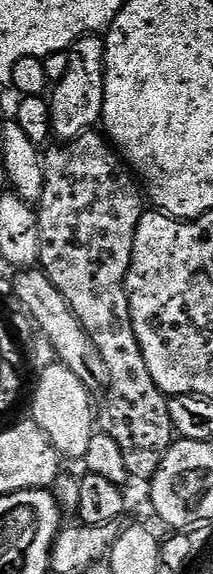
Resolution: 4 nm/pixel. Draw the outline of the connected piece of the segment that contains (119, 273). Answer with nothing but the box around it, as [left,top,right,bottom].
[35,129,175,481]

